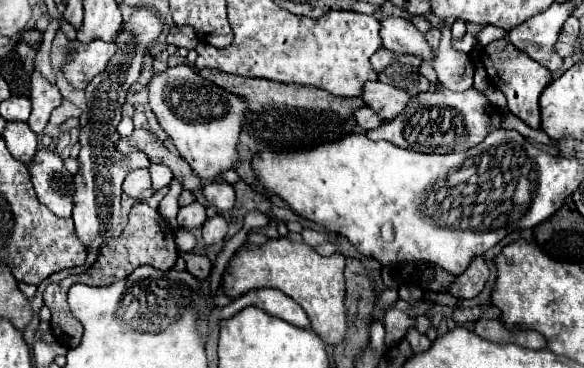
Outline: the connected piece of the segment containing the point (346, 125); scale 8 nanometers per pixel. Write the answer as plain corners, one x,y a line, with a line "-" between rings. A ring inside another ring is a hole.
202,69
200,75
218,87
240,95
248,101
250,113
246,115
244,131
238,143
240,151
240,163
236,165
238,175
256,189
258,177
252,167
252,157
262,151
274,151
274,153
294,153
302,149
314,149
324,143
340,141
346,135
356,133
356,119
354,111
366,107
362,97
334,97
322,89
314,89
310,85
286,85
286,83
274,83
266,79
252,79
252,77
236,77
218,69

